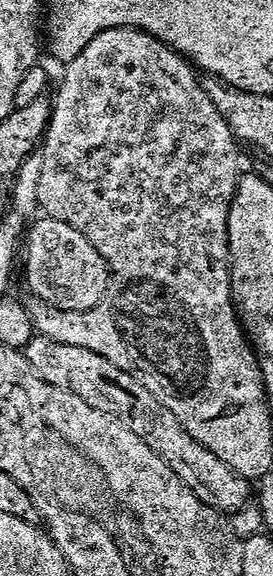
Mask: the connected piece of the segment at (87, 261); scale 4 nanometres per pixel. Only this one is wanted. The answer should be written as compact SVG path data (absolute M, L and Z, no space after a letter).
M39 217L30 224L25 239L27 287L34 298L62 311L92 311L107 297L111 271L107 262L77 229L57 221Z

